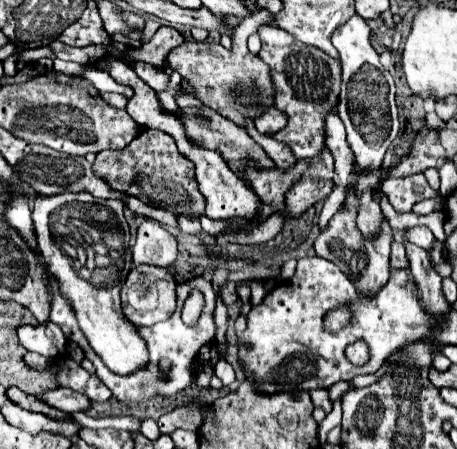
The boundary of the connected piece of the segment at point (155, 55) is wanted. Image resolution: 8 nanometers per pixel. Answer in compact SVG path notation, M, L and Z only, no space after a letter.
M160 26L160 30L152 36L150 42L142 44L140 48L128 44L128 52L122 54L116 60L122 60L122 62L132 62L132 60L134 62L148 62L156 68L162 68L164 74L170 76L170 68L166 66L166 56L172 48L176 48L182 42L184 42L184 36L180 32L176 32L170 26Z

